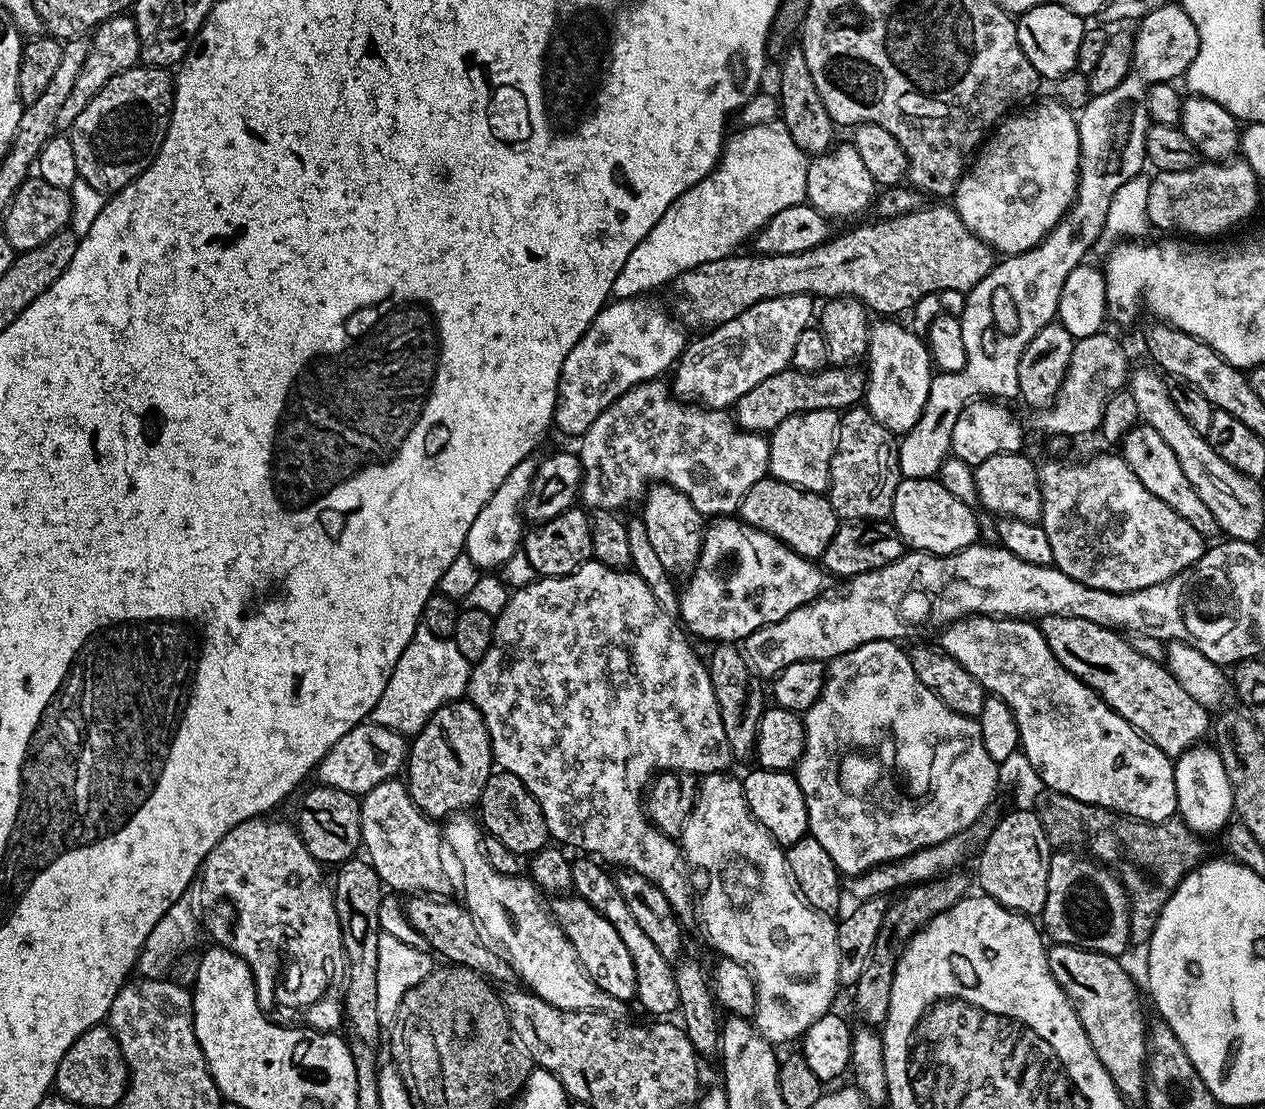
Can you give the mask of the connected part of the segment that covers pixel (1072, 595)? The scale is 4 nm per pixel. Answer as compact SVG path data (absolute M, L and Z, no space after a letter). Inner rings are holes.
M977 542L948 556L934 555L920 549L911 549L905 553L880 568L872 568L869 572L854 577L848 584L848 596L825 594L810 604L802 605L786 618L767 624L747 636L742 641L742 651L747 656L753 673L760 675L761 672L767 678L775 678L783 668L794 662L831 662L834 657L846 654L871 640L896 642L909 634L910 625L924 622L928 617L932 623L941 623L942 626L969 615L1011 618L1082 617L1103 628L1145 634L1165 642L1187 642L1196 649L1200 646L1200 640L1196 640L1196 632L1188 632L1188 624L1184 624L1184 580L1188 580L1189 570L1179 572L1164 583L1140 588L1138 591L1110 592L1077 582L1055 565L1025 562L998 544Z

